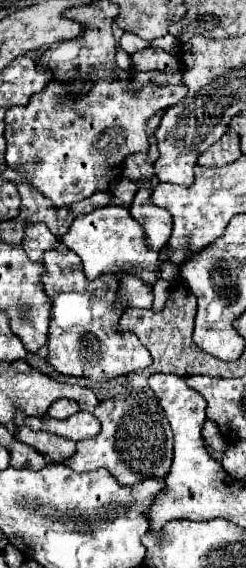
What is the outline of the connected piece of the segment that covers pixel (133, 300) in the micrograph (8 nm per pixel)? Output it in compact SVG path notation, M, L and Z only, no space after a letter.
M124 278L118 296L128 304L128 308L150 308L152 306L152 286L140 278Z

